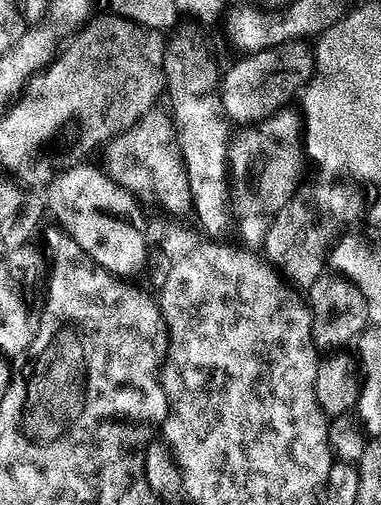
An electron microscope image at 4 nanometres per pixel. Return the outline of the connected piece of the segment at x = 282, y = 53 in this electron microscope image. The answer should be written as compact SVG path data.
M306 42L279 44L242 56L219 81L222 112L237 125L255 125L264 118L286 108L298 96L306 82L313 76L314 54Z

